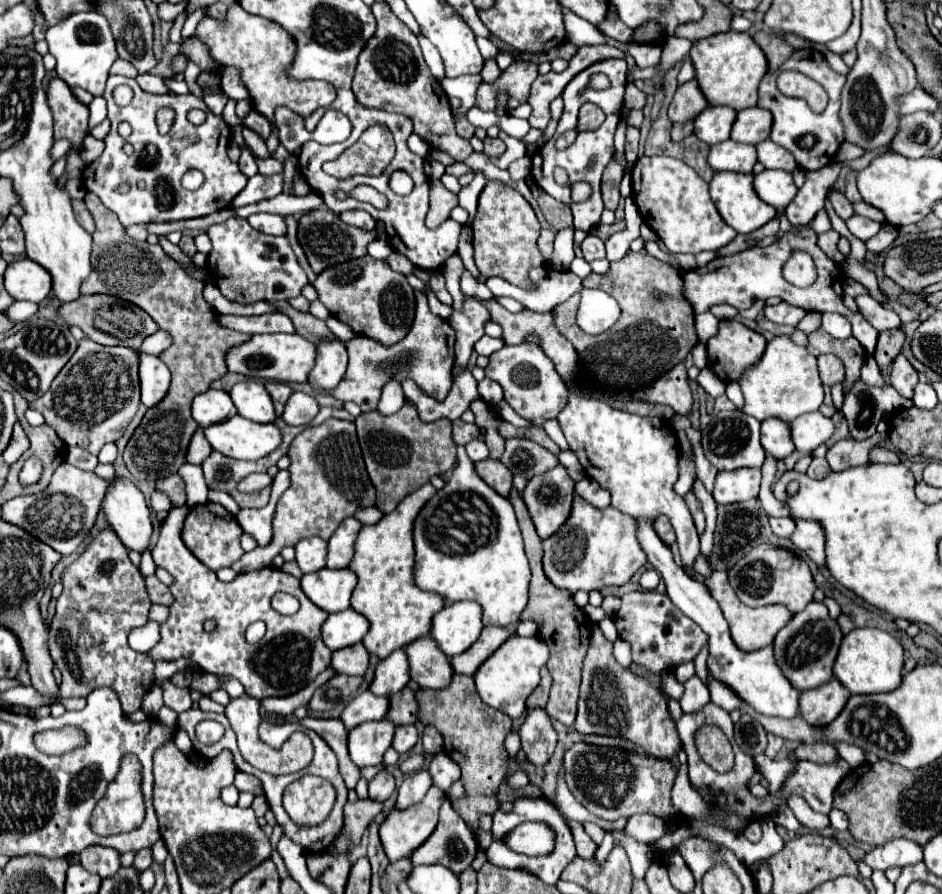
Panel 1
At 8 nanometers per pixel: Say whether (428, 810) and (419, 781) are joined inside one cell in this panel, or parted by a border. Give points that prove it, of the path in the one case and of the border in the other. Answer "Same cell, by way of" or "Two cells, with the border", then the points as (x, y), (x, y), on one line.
Two cells, with the border (395, 808), (409, 809), (410, 806), (418, 805), (424, 799), (424, 796), (428, 793), (428, 790), (433, 785)

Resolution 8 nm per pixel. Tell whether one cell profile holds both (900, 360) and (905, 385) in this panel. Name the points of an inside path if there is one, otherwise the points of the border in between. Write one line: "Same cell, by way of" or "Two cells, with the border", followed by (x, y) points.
Same cell, by way of (904, 385)

